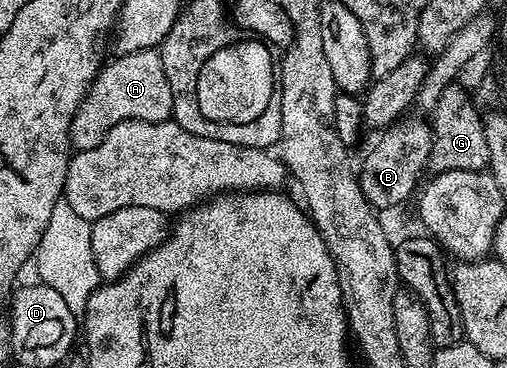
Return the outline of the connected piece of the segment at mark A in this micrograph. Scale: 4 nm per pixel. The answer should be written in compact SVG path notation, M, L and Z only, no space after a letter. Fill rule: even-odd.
M151 49L118 55L99 70L80 109L76 109L70 126L70 145L75 152L96 149L96 145L108 137L108 129L124 121L164 123L173 113L172 85L168 85L161 54Z

